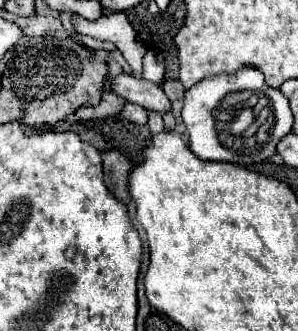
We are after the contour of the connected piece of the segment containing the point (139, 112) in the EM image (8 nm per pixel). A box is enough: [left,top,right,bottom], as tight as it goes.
[121,103,147,125]

